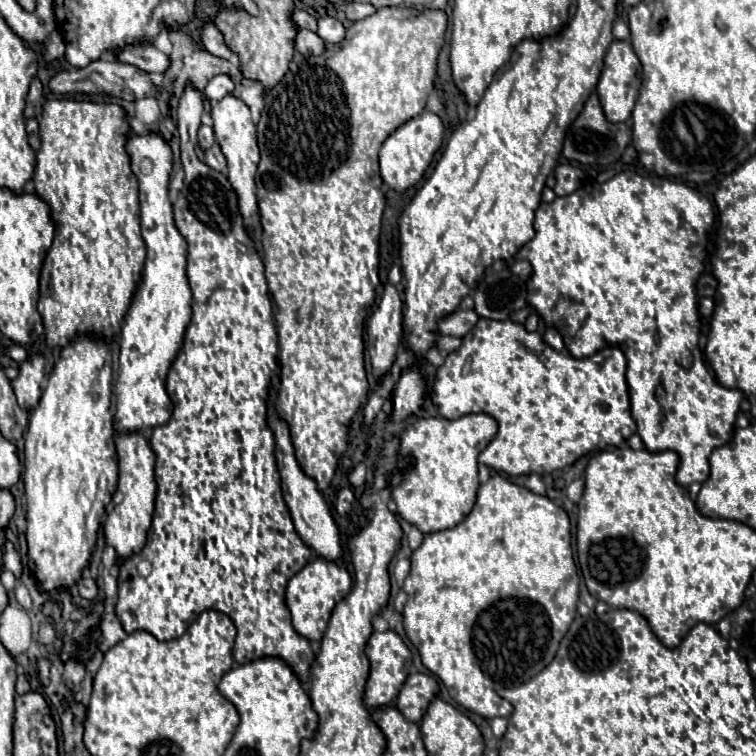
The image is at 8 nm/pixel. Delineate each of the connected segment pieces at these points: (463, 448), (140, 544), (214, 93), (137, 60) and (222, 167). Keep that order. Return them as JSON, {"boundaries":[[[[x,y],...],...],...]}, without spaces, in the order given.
{"boundaries":[[[[466,414],[456,420],[418,418],[402,434],[402,454],[414,458],[414,468],[392,476],[392,498],[398,514],[424,534],[460,524],[476,502],[478,454],[494,440],[498,422],[488,414]]],[[[126,432],[116,436],[116,452],[118,452],[118,490],[112,496],[112,502],[106,508],[106,544],[114,546],[118,558],[126,558],[128,554],[142,550],[146,542],[146,534],[154,514],[154,498],[156,498],[156,480],[154,480],[154,460],[156,454],[142,432]]],[[[220,74],[220,76],[212,78],[212,80],[208,82],[208,86],[204,88],[204,96],[206,96],[208,100],[222,100],[224,96],[228,96],[228,94],[232,94],[232,92],[234,92],[234,82],[232,82],[230,76],[226,76],[226,74]]],[[[136,44],[136,46],[126,46],[122,54],[118,54],[120,62],[134,64],[144,72],[166,72],[170,66],[170,58],[160,52],[152,44]]],[[[214,144],[212,148],[208,148],[208,150],[206,150],[206,158],[204,158],[204,162],[206,162],[212,170],[226,174],[226,162],[224,162],[224,154],[220,152],[220,146]]]]}

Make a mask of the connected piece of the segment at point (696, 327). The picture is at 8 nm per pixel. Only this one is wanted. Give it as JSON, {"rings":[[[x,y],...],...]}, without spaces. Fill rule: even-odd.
{"rings":[[[624,170],[618,176],[614,176],[612,180],[598,184],[595,180],[588,179],[582,183],[582,188],[576,190],[570,196],[562,196],[556,198],[554,202],[546,204],[542,202],[540,208],[536,210],[536,220],[534,220],[534,228],[536,228],[536,236],[524,246],[520,248],[520,252],[516,254],[516,258],[528,258],[532,262],[534,268],[534,276],[532,282],[528,282],[528,302],[536,308],[536,312],[546,320],[552,322],[560,328],[562,336],[564,336],[564,344],[568,348],[568,352],[574,358],[588,358],[594,352],[600,350],[600,344],[614,344],[618,346],[628,360],[628,370],[626,370],[626,380],[628,380],[628,390],[630,390],[630,404],[632,404],[632,416],[638,424],[638,434],[644,442],[644,446],[650,452],[660,452],[660,450],[674,450],[680,456],[680,466],[676,472],[676,482],[682,486],[690,486],[692,482],[706,482],[710,468],[708,468],[708,456],[712,454],[714,448],[724,446],[724,442],[732,440],[734,434],[734,424],[736,424],[736,416],[742,404],[742,392],[740,390],[730,390],[724,388],[716,382],[716,378],[710,374],[702,350],[698,346],[698,338],[700,338],[700,318],[698,318],[698,294],[696,294],[696,282],[704,270],[704,260],[708,256],[708,246],[710,246],[710,232],[714,226],[716,214],[714,214],[714,206],[712,202],[698,194],[696,190],[678,184],[678,182],[670,182],[665,178],[656,176],[645,176],[634,172],[634,170]]]}

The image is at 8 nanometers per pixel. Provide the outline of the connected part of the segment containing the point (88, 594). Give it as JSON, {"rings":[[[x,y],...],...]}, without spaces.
{"rings":[[[82,578],[82,580],[78,582],[78,592],[80,592],[82,598],[94,600],[96,594],[98,594],[98,584],[96,584],[92,578]]]}

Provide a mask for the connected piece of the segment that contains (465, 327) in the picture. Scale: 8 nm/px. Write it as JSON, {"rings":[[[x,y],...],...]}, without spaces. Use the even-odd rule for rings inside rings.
{"rings":[[[460,308],[440,324],[440,332],[450,334],[450,336],[464,336],[476,326],[476,322],[478,322],[478,314],[474,310]]]}

